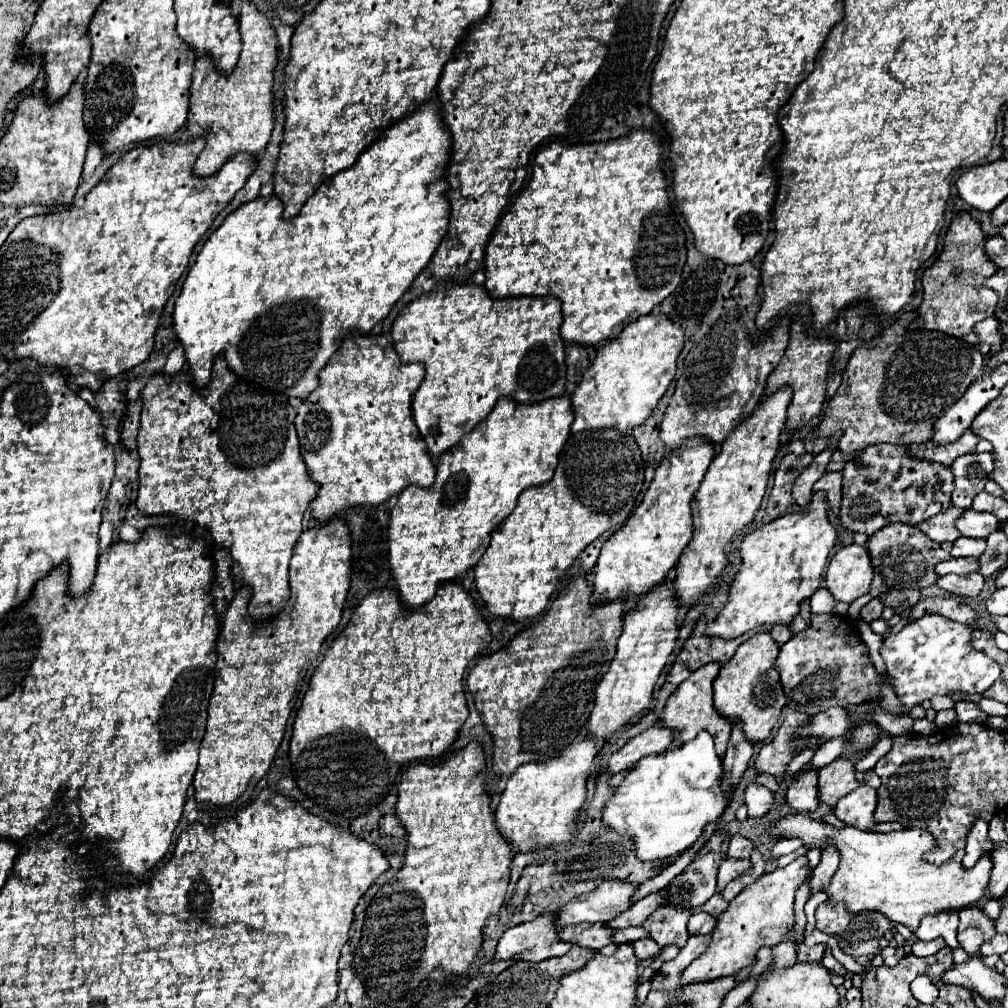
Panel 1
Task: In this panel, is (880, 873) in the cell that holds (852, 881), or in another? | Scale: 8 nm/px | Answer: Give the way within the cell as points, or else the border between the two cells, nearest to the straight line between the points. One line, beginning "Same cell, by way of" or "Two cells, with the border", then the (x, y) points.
Same cell, by way of (866, 880)

